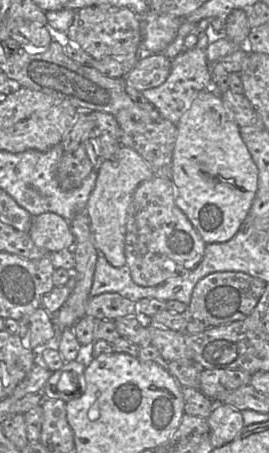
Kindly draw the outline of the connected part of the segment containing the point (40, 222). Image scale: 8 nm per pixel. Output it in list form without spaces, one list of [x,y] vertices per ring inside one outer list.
[[[52,212],[33,218],[29,231],[33,243],[50,254],[64,249],[73,249],[74,235],[70,222]]]

